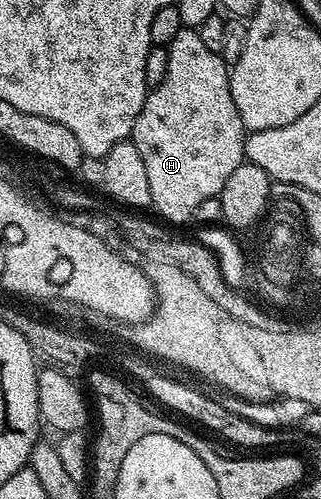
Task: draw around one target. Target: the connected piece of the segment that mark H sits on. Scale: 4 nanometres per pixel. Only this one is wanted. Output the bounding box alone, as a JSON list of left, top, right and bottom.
[131,28,247,222]

